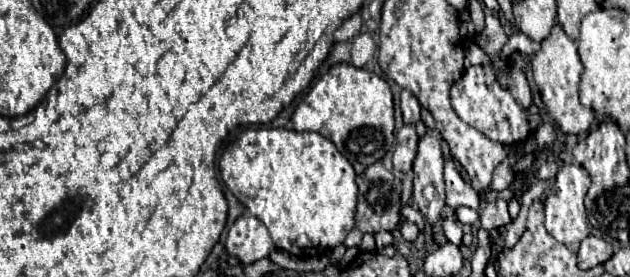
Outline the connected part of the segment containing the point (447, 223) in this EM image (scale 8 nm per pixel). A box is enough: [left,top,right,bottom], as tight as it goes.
[441,216,463,246]

